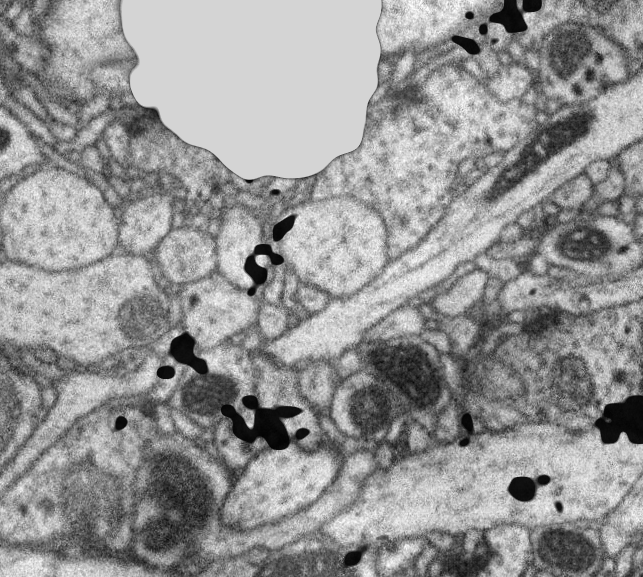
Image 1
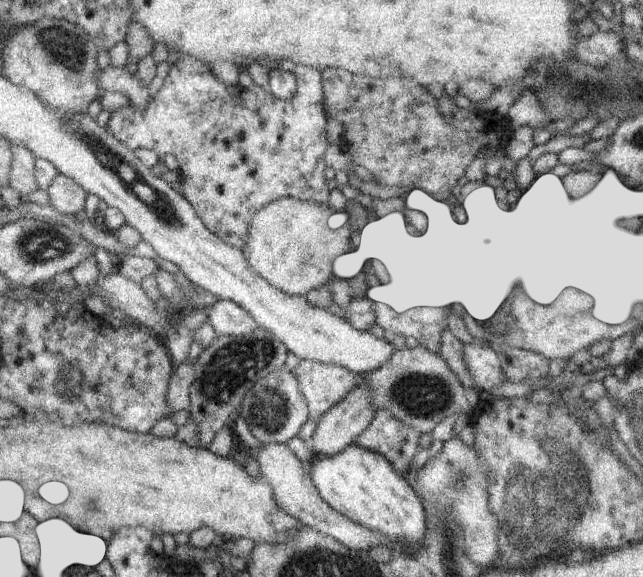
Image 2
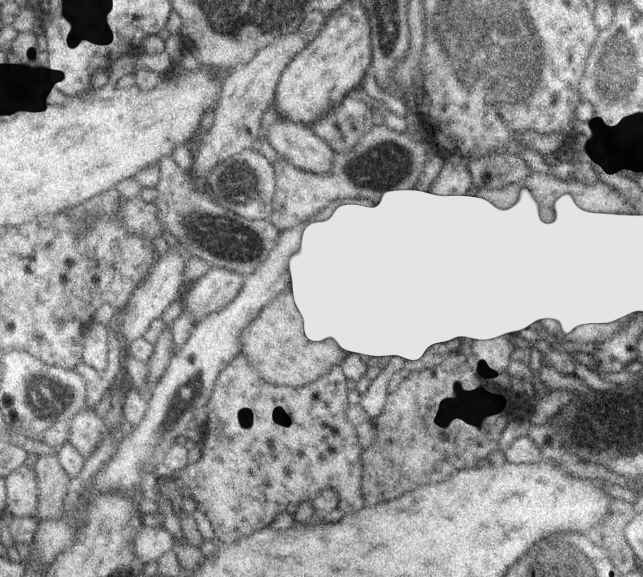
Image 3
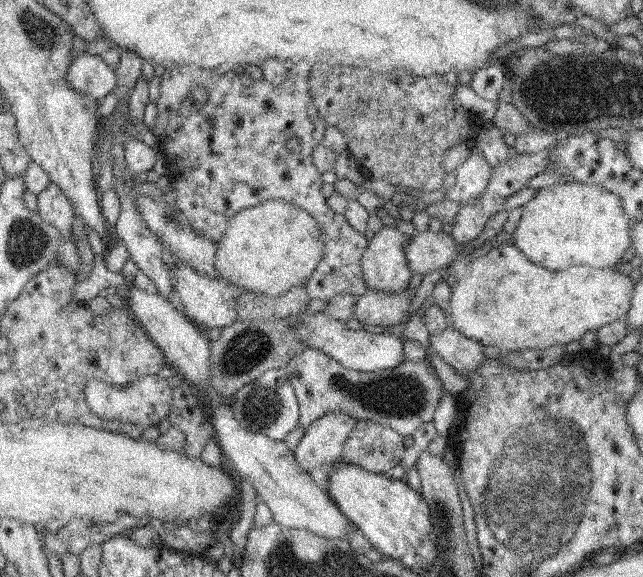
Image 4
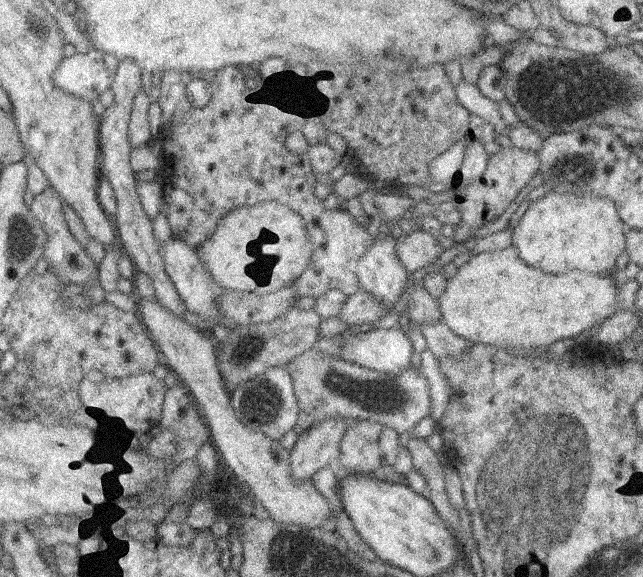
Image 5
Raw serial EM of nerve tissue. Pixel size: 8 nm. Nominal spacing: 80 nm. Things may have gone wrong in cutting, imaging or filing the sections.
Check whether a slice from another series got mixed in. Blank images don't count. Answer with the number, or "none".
none

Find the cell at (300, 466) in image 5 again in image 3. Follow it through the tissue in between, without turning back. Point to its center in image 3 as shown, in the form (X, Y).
(299, 143)

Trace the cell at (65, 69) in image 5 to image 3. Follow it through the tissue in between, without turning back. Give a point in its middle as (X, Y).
(150, 542)

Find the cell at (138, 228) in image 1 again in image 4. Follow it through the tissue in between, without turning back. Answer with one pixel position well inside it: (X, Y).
(472, 179)

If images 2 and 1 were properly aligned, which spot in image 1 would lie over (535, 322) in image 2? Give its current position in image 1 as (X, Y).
(107, 322)

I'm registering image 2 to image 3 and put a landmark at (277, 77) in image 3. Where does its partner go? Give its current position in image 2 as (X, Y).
(326, 504)

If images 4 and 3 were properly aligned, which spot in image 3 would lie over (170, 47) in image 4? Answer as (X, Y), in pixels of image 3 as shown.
(227, 558)

